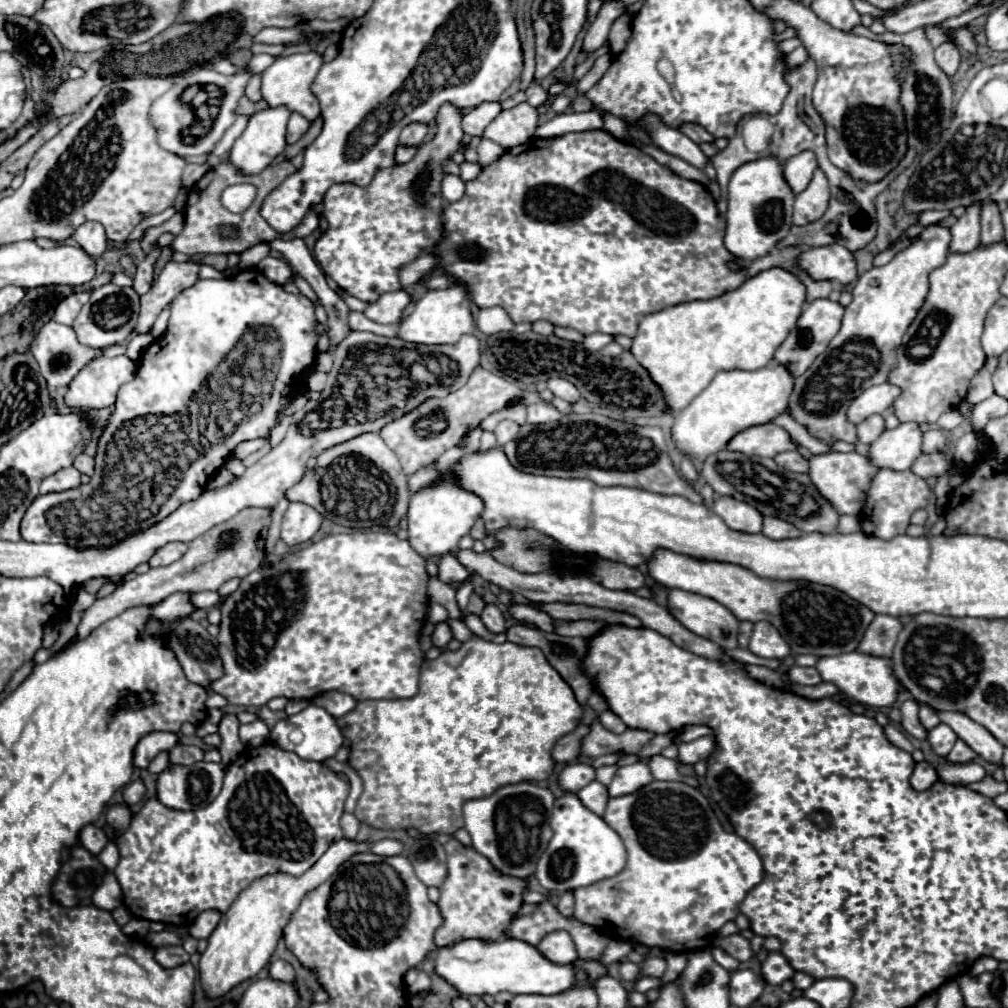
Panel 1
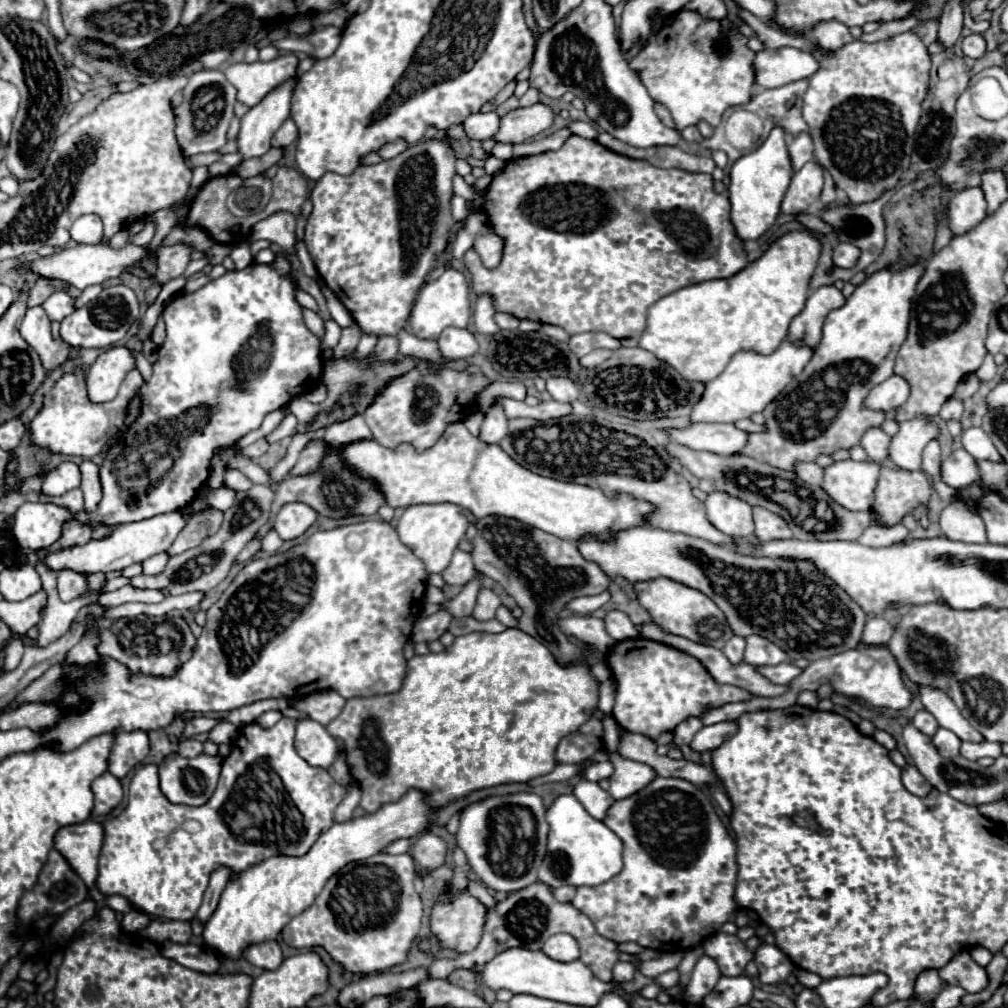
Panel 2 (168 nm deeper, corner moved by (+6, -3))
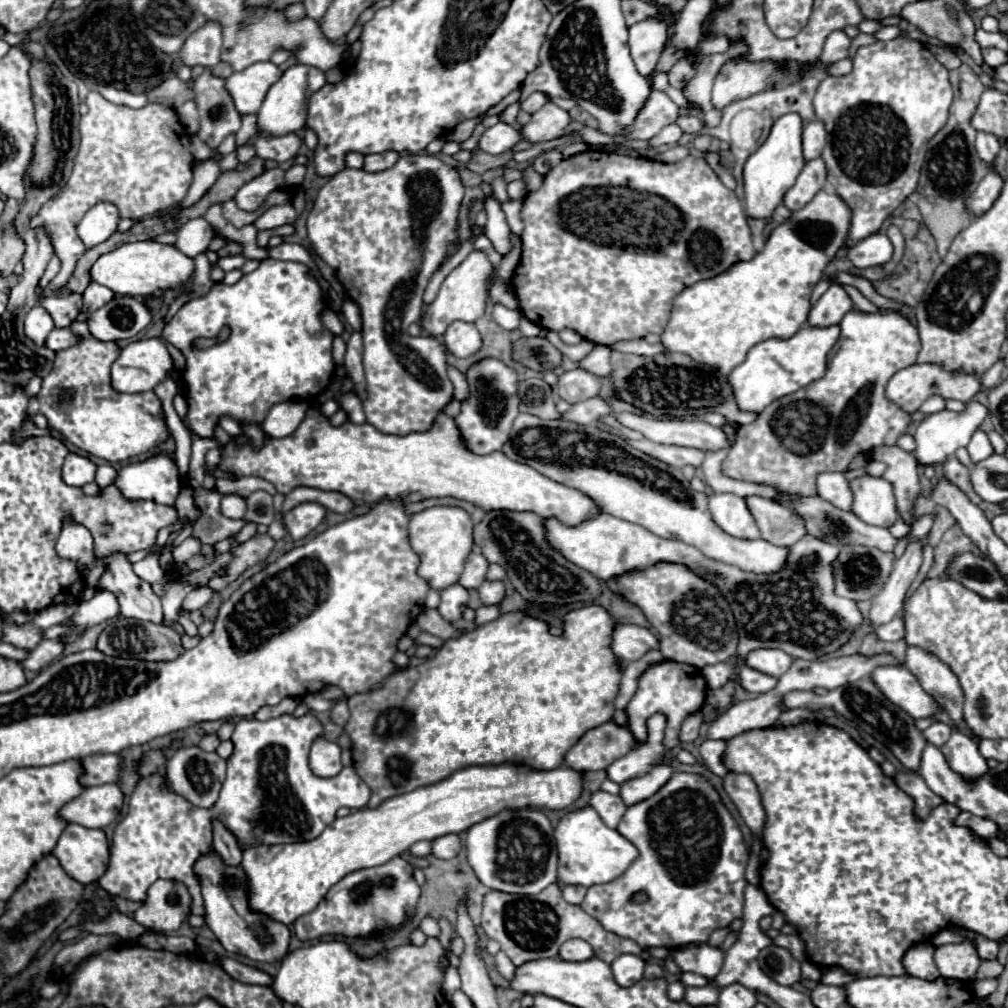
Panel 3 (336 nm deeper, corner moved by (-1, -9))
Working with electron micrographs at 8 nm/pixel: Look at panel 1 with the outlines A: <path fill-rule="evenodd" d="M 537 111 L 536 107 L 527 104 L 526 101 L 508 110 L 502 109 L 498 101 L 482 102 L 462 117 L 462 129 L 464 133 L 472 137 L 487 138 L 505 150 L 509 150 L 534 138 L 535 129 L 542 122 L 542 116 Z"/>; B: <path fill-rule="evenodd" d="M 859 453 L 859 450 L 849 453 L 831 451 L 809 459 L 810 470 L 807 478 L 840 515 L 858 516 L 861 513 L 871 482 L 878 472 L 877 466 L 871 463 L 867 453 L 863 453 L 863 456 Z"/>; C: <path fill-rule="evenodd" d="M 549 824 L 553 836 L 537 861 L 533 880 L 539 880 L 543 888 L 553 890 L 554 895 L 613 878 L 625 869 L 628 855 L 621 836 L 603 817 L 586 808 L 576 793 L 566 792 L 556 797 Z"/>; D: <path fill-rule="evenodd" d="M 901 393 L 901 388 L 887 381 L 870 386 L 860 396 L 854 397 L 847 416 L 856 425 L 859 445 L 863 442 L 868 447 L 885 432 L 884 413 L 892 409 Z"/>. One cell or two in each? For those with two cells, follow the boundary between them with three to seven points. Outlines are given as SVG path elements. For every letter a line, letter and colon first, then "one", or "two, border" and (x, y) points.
A: two, border (502, 109), (484, 129), (481, 134), (482, 136)
B: one
C: one
D: two, border (883, 415), (874, 413), (855, 424)

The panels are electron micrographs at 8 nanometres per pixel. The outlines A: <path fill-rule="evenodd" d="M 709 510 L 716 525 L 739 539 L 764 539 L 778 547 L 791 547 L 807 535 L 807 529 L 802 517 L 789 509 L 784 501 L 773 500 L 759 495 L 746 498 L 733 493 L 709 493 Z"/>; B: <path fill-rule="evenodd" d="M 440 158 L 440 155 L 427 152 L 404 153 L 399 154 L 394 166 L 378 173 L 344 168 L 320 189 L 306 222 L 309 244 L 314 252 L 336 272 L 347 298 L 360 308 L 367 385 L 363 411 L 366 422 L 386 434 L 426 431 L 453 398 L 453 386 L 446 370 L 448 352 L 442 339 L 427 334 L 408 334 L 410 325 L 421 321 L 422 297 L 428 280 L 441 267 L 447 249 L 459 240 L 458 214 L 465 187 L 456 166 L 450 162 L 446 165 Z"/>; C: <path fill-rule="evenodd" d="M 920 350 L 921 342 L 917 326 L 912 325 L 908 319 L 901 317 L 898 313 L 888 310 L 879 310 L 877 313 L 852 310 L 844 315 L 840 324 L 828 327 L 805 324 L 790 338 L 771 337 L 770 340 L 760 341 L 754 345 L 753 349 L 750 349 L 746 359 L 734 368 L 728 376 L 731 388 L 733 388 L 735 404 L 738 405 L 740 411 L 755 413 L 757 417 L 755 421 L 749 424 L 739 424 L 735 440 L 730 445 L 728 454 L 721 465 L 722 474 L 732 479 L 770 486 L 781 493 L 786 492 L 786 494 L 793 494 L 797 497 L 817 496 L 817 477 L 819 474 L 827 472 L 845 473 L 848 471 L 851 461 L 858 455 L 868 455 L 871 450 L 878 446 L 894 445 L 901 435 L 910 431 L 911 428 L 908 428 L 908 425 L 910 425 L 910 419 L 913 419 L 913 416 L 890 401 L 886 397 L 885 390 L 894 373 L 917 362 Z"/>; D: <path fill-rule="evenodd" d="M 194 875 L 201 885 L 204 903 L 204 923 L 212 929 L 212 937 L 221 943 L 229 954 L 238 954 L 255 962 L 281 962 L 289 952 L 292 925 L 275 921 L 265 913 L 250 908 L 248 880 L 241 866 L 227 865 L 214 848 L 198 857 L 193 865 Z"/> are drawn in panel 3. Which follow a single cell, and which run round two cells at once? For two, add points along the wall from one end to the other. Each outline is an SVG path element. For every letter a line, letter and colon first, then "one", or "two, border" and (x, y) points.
A: two, border (745, 498), (745, 504), (752, 514), (761, 537)
B: one
C: two, border (839, 324), (839, 335), (828, 354), (824, 374), (772, 400), (757, 414)
D: one

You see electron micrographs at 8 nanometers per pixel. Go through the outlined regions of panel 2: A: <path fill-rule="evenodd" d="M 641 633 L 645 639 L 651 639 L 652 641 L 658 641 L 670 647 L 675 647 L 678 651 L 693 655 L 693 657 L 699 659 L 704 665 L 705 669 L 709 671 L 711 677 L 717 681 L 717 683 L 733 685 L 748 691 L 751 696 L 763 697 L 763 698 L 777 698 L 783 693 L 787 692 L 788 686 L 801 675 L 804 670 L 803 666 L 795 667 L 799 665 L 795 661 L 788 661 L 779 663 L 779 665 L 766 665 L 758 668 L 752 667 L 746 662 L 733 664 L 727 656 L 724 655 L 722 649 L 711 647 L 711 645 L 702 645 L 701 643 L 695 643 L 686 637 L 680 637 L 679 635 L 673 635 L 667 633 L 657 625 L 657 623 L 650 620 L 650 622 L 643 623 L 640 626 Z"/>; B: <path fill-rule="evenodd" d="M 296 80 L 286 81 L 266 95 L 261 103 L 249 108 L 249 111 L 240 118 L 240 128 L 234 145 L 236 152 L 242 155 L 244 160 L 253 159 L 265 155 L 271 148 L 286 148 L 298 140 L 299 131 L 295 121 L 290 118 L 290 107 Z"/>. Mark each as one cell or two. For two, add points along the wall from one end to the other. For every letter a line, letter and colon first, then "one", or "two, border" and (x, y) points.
A: two, border (757, 668), (761, 674), (772, 682), (787, 686)
B: two, border (289, 118), (272, 135), (272, 147)

